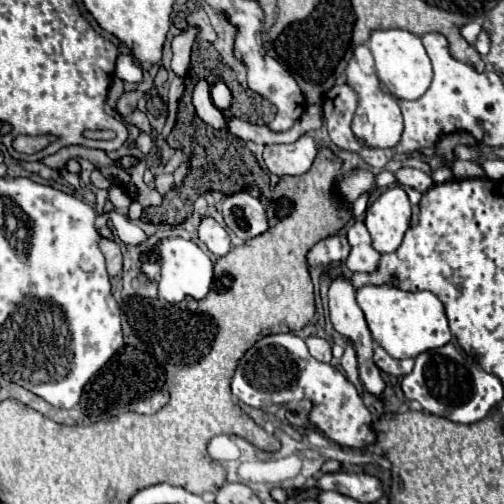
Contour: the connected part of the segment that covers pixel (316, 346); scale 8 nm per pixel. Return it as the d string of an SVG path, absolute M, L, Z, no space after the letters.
M309 337L307 339L307 347L309 347L309 353L317 359L317 361L323 361L323 363L331 363L331 345L321 339L321 337Z

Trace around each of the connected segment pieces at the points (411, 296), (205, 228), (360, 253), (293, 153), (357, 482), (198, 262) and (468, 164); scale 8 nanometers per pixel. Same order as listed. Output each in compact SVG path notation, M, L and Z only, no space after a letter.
M367 285L357 289L357 303L365 313L375 343L381 345L393 359L417 357L419 353L443 347L453 339L445 317L445 307L431 291L409 293L391 285Z
M203 219L199 225L199 241L207 245L207 249L215 257L223 257L231 251L231 241L227 231L215 219Z
M357 221L353 227L349 227L347 237L351 243L351 255L347 259L347 267L351 271L361 271L361 273L375 271L379 263L379 253L371 245L371 235L365 223Z
M301 135L291 145L265 145L263 159L267 169L277 175L303 175L311 169L313 159L317 157L317 143L309 135Z
M325 473L317 479L315 487L319 491L337 491L361 503L375 503L383 497L383 485L377 477L367 473Z
M181 237L163 239L159 245L159 253L147 255L147 261L155 261L155 259L161 263L161 278L158 284L159 297L169 303L179 303L185 297L203 299L209 293L209 287L213 281L213 261L197 243L181 239Z
M455 161L451 169L457 179L481 179L481 177L487 179L485 171L473 161Z

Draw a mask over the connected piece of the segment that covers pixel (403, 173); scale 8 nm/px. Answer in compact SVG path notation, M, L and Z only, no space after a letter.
M401 167L401 169L397 169L393 175L395 175L397 183L407 185L407 187L413 187L413 189L417 189L417 191L421 191L421 193L425 193L425 191L433 185L433 179L431 179L429 175L425 175L423 171L419 171L419 169Z

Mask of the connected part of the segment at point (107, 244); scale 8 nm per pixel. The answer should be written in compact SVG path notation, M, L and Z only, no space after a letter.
M101 239L101 251L105 255L105 261L107 261L107 271L111 277L117 277L123 269L123 257L121 257L121 249L115 241L109 241L109 239Z

